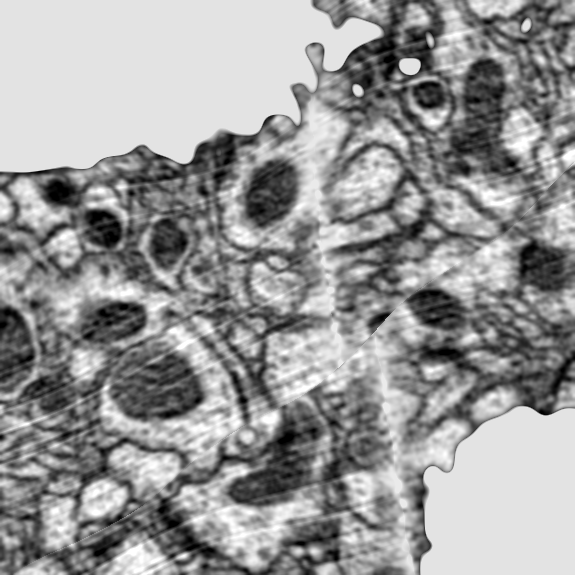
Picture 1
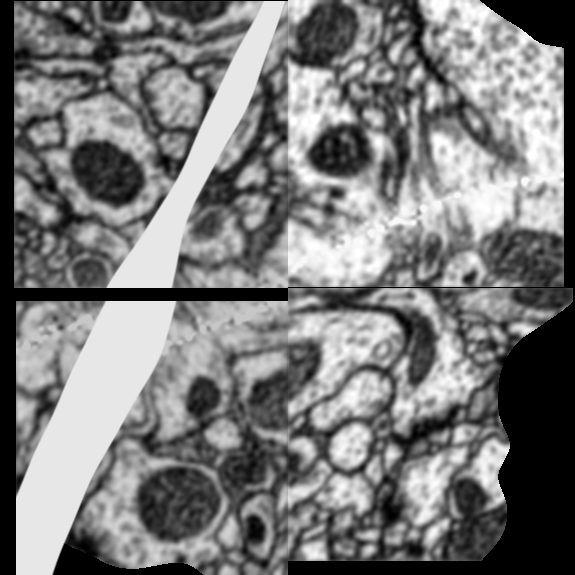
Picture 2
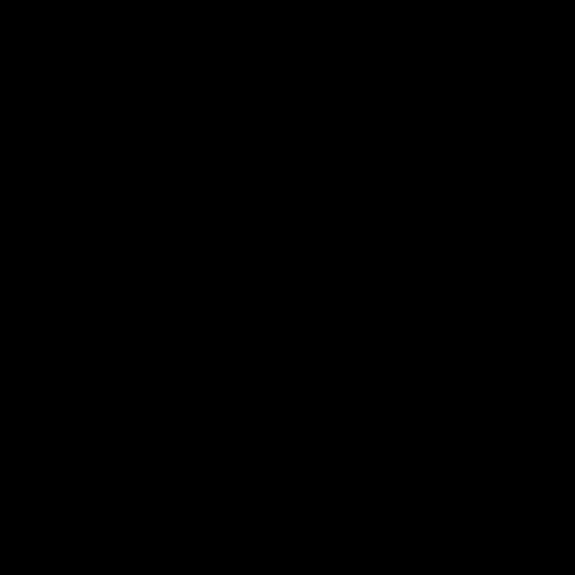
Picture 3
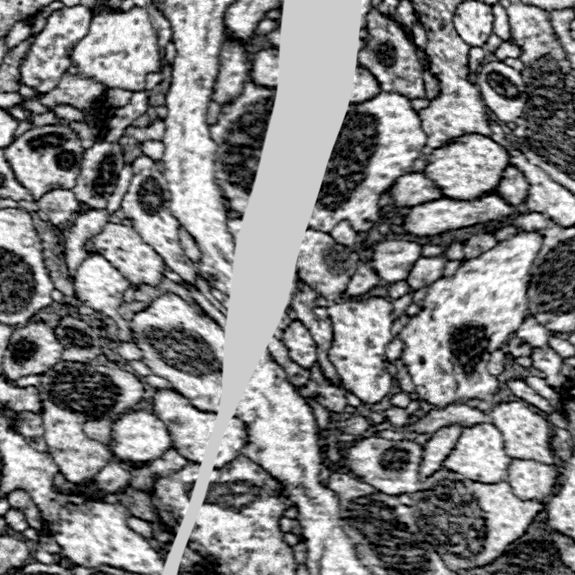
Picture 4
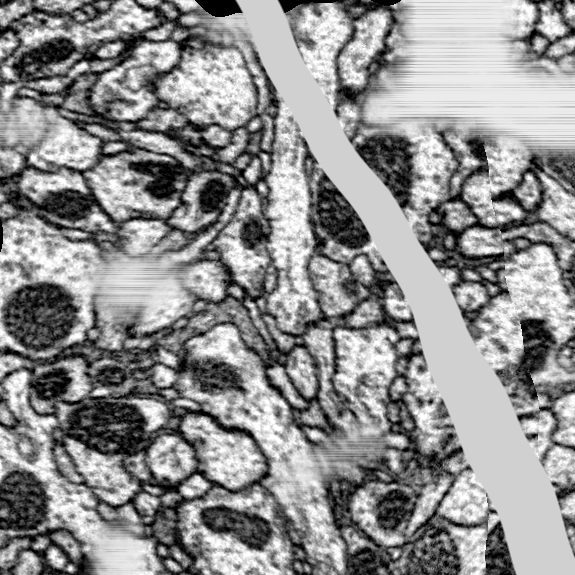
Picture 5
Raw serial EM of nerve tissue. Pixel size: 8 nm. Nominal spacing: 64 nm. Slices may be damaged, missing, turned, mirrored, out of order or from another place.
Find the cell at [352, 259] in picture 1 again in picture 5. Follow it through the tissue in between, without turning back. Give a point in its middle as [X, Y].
[399, 302]

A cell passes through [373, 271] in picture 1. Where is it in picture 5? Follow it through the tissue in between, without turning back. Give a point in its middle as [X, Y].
[470, 296]

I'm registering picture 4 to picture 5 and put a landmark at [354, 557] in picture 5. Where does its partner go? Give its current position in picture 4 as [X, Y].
[350, 501]

